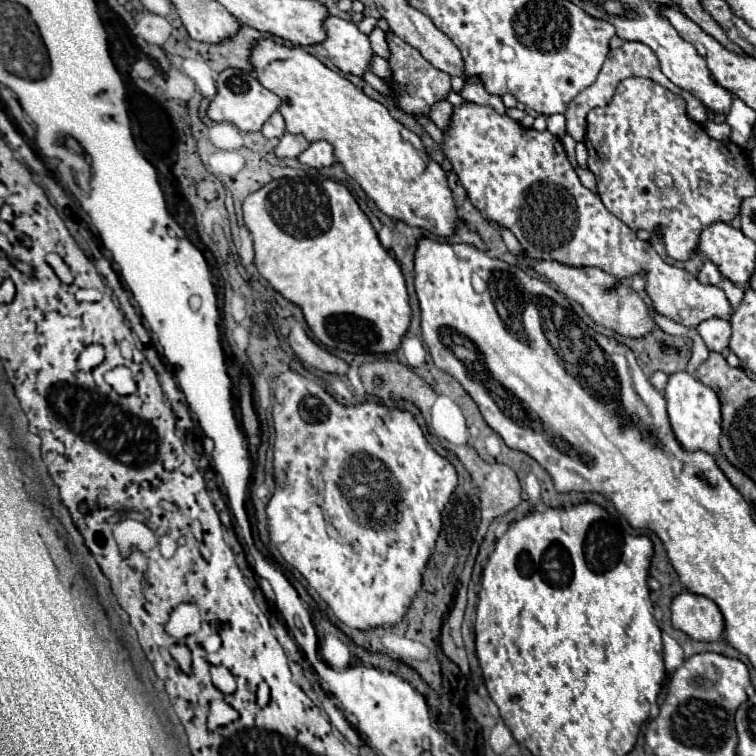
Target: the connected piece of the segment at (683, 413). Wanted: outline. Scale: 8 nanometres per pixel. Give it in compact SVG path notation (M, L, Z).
M680 371L670 375L668 385L664 389L664 397L668 401L668 417L678 443L686 451L708 451L710 455L716 455L720 449L720 435L722 435L722 415L718 395L710 387L700 383L696 377L688 375L686 371Z

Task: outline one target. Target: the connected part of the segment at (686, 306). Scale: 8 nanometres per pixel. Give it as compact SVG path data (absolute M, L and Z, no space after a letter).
M464 103L456 107L452 115L450 129L444 133L442 151L450 159L456 175L460 177L460 183L468 191L472 205L488 219L494 219L502 227L508 227L530 257L534 259L550 257L572 267L600 267L602 271L608 271L616 279L628 279L640 271L646 271L648 273L646 291L652 297L656 311L686 327L698 327L704 319L710 317L720 317L726 321L732 317L734 309L720 287L702 285L686 269L664 263L648 241L638 239L634 229L630 229L616 215L612 215L604 207L602 199L580 183L578 175L574 173L568 161L562 141L554 137L550 131L538 133L532 127L526 129L518 125L514 119L506 115L498 115L492 107Z

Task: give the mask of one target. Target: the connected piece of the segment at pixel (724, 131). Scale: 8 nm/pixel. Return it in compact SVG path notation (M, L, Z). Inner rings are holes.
M706 121L704 131L708 131L708 135L712 135L712 139L720 139L720 141L726 141L730 137L730 127L726 123Z

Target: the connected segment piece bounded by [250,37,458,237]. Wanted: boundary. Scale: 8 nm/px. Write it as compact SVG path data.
M264 37L254 41L250 51L250 63L254 67L256 79L282 99L278 113L282 113L286 121L286 131L304 135L308 141L318 141L318 139L328 141L334 147L336 161L362 187L362 191L376 203L376 207L382 213L400 219L408 225L416 225L438 237L448 237L454 233L458 215L456 215L452 191L446 183L446 173L436 161L432 161L426 155L420 137L408 131L402 123L398 123L382 103L364 95L364 91L352 85L338 71L328 69L322 61L318 61L308 51L304 51L304 47L284 45L278 43L276 39Z

